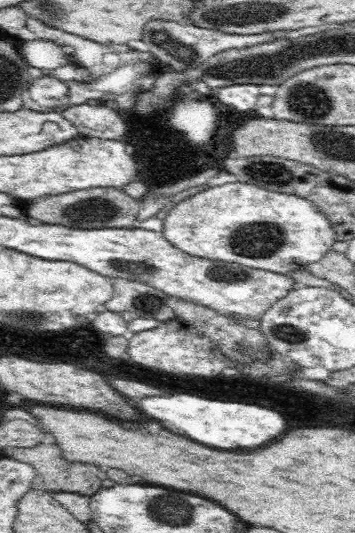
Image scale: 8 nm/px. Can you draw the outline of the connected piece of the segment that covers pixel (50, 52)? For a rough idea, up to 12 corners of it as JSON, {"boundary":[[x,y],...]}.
{"boundary":[[27,41],[18,52],[31,67],[74,63],[70,48],[53,41]]}

